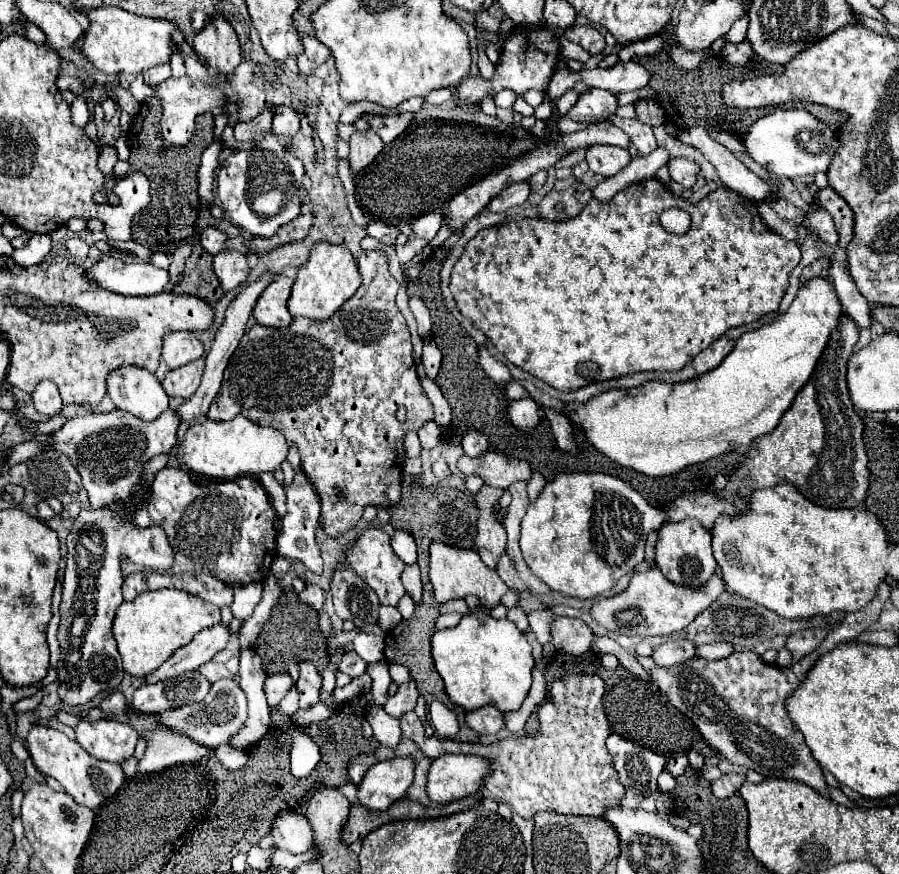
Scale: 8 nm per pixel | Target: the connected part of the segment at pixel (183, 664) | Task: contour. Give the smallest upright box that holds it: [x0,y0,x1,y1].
[144,624,230,684]

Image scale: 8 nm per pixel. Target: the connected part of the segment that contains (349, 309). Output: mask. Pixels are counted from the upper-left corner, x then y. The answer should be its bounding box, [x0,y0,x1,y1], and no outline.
[208,252,434,538]

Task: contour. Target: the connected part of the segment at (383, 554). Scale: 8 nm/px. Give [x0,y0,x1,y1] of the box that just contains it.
[344,528,406,606]

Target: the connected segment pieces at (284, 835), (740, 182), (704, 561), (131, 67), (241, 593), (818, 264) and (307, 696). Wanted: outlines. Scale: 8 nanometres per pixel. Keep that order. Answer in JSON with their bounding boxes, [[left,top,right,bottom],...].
[[270,810,312,854],[678,128,776,200],[656,520,716,588],[80,6,176,74],[230,582,262,622],[800,258,830,286],[296,662,322,708]]

